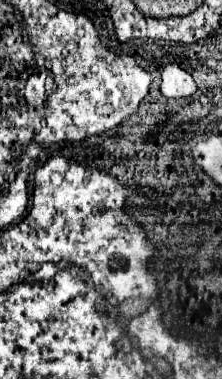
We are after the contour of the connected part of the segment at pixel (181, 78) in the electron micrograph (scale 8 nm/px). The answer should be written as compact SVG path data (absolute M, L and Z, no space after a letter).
M168 64L162 70L160 92L166 98L186 98L196 92L196 84L194 84L194 78L182 66Z

